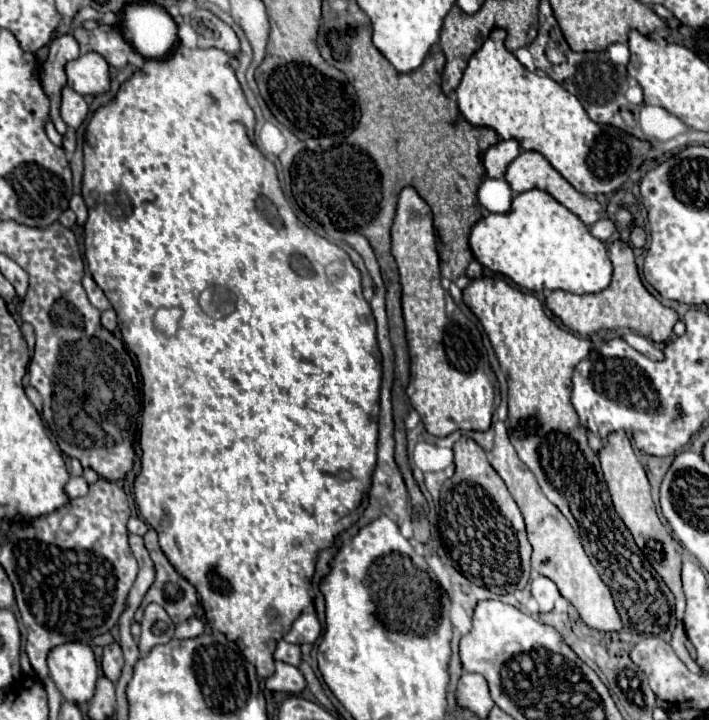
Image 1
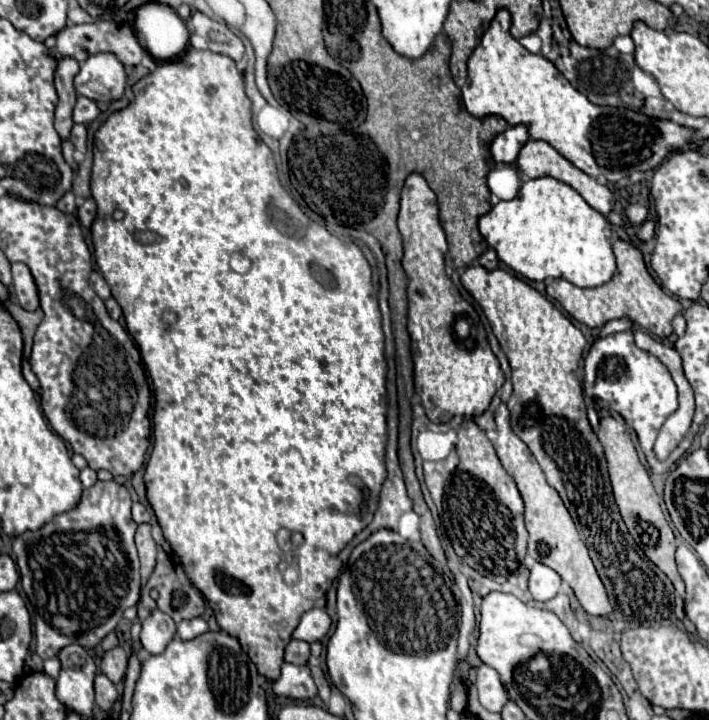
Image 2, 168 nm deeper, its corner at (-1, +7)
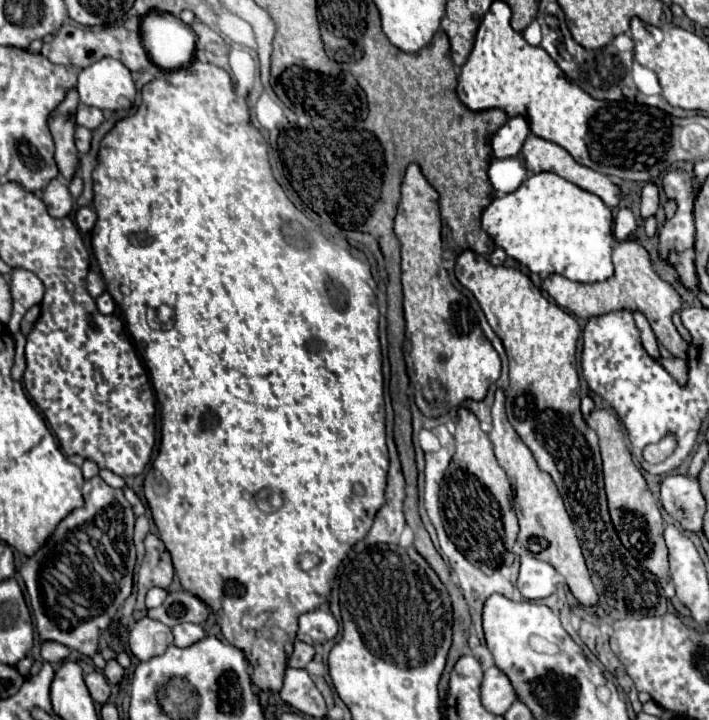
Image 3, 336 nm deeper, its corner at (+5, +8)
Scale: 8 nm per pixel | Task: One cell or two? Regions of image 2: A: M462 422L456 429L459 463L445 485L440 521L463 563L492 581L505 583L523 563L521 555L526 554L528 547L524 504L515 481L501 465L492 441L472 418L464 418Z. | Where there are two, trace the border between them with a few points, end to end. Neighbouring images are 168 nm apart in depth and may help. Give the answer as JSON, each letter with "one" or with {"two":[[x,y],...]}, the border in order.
{"A":"one"}

